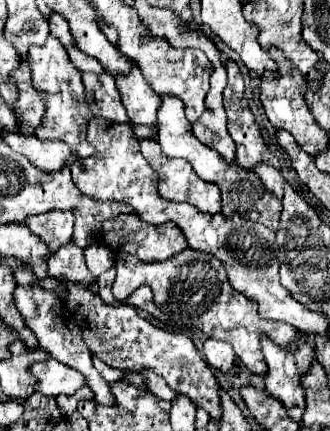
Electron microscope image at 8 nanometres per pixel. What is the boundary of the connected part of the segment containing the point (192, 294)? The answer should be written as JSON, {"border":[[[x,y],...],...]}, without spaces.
{"border":[[[187,247],[185,251],[163,263],[143,263],[135,259],[135,255],[131,255],[131,259],[127,259],[127,255],[119,255],[117,277],[113,283],[115,299],[117,301],[129,299],[129,295],[139,285],[151,287],[155,305],[173,321],[197,327],[211,339],[231,343],[235,355],[247,365],[251,373],[257,375],[267,373],[267,363],[261,355],[261,345],[259,345],[261,337],[267,337],[277,347],[287,347],[287,349],[297,347],[299,343],[301,345],[307,343],[307,337],[299,333],[295,327],[261,319],[257,315],[257,303],[247,299],[243,293],[235,291],[233,287],[229,287],[223,263],[219,263],[219,259],[215,259],[213,255],[203,255],[203,251],[191,251]]]}

